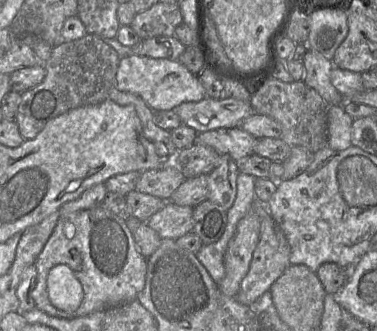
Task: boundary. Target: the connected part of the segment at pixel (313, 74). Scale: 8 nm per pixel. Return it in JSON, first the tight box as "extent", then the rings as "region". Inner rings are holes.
{"extent":[304,49,343,105],"region":[[[309,49],[304,57],[304,83],[315,89],[329,105],[342,105],[343,96],[330,80],[333,62],[316,50]]]}

